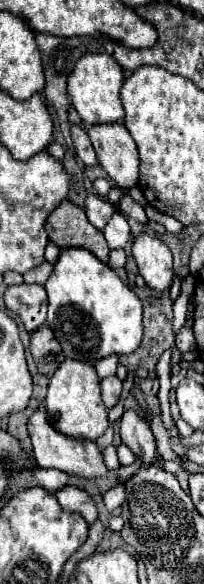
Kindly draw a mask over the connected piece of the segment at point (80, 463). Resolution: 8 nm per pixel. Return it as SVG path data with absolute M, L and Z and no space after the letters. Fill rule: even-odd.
M40 406L30 422L28 422L28 432L30 432L30 438L32 438L32 444L34 444L34 456L36 456L36 462L40 468L56 468L56 470L62 470L70 476L78 476L78 478L86 478L86 480L100 480L100 478L106 478L108 476L108 468L102 460L102 452L98 450L96 442L90 442L90 440L72 440L68 436L60 436L50 424L48 424L48 418L46 418L46 412L44 412L44 406Z

